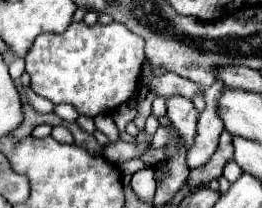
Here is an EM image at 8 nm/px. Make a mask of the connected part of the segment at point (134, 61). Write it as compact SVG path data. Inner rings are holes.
M72 22L62 34L40 34L24 60L38 96L52 96L50 102L72 104L78 114L94 118L132 100L144 60L144 42L120 22L106 26Z

